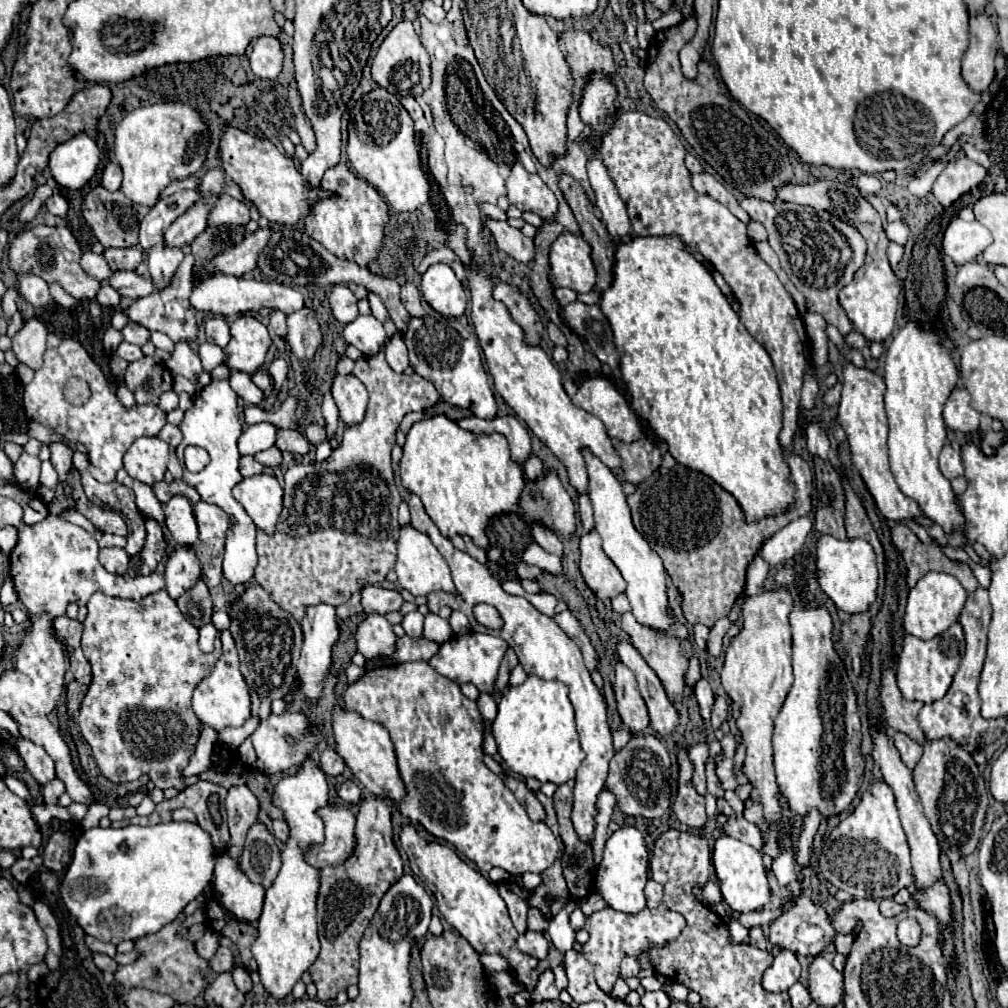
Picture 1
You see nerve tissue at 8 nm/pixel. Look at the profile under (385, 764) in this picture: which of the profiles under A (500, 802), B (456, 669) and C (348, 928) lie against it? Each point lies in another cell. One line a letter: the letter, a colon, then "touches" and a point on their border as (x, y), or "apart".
A: touches (391, 741)
B: apart
C: touches (384, 798)

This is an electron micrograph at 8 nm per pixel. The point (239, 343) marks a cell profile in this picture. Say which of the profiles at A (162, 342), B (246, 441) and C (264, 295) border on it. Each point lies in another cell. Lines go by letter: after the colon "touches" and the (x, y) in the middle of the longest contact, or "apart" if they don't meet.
A: apart
B: apart
C: touches (244, 313)

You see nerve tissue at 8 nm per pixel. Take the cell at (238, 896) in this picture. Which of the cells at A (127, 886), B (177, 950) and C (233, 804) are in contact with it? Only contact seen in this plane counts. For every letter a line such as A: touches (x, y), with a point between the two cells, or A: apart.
A: touches (214, 865)
B: apart
C: touches (231, 855)

